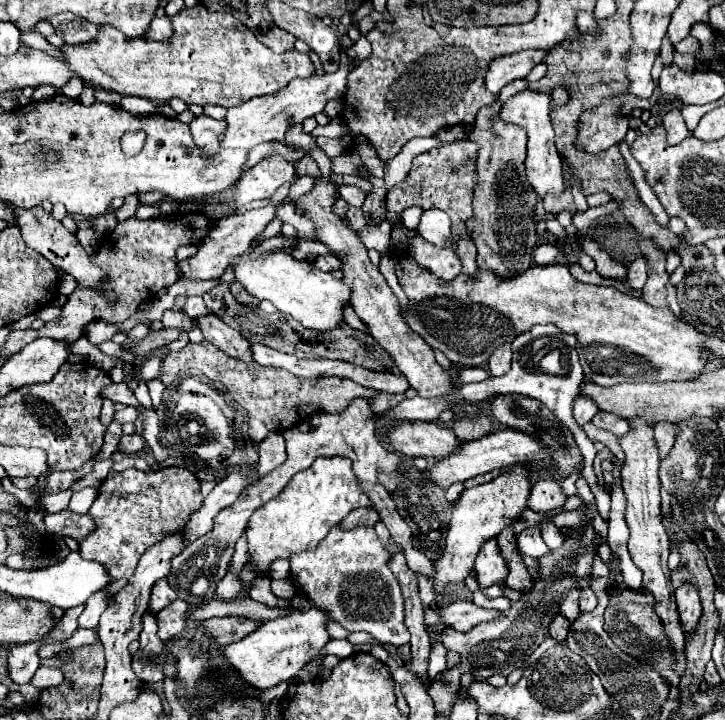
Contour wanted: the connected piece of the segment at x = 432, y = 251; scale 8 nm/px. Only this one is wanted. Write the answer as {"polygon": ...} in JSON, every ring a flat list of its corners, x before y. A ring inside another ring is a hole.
{"polygon":[[414,237,414,243,410,249,422,267,426,267,428,271,432,271,436,277,444,281,454,279,462,271,462,265,456,257,456,245,440,249,426,243,422,237]]}

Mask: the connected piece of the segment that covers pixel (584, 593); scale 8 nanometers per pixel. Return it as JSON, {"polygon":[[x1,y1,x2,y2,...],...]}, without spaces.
{"polygon":[[590,587,580,589,579,608,582,609,582,611,594,611,596,605,598,605,596,593,594,593]]}

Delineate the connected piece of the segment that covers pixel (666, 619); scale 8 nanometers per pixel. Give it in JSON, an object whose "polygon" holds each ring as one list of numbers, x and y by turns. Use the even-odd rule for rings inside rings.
{"polygon":[[628,419,630,431,620,437,620,447,624,451,624,463,622,463,622,489,626,495,626,523,630,527,630,541,628,549,632,555,634,565,644,573,642,587,652,591,654,595,654,611,662,619,666,627,666,635,670,639,670,645,674,647,678,655,678,665,674,665,674,671,682,677,686,663,684,663,684,633,680,629,680,617,676,613,676,599,674,599,674,587,670,585,670,569,666,565,668,553,670,553,670,539,666,535,666,529,662,525,662,513,660,513,660,479,658,479,658,443,654,439,654,429,648,419]]}

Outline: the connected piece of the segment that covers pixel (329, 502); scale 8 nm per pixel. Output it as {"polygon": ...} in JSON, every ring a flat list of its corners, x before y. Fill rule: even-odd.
{"polygon":[[320,457,312,467,296,473,278,497,254,511,246,529,250,555,246,567,252,567,256,577,270,577,270,565,276,559,288,559,292,553,316,549,328,531,352,509,370,507,370,501,356,485,356,477,350,467,352,463,346,457]]}

